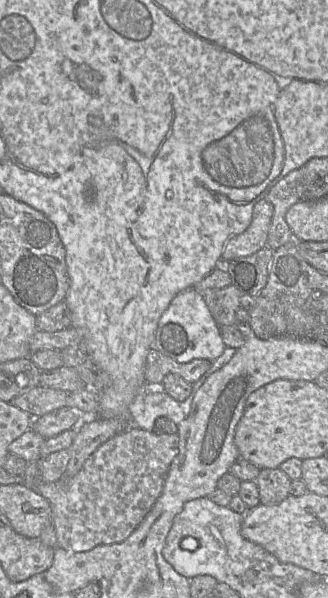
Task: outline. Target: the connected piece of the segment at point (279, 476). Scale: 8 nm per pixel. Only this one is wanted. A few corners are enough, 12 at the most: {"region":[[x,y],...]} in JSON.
{"region":[[280,468],[261,469],[256,484],[263,505],[290,495],[291,480]]}

